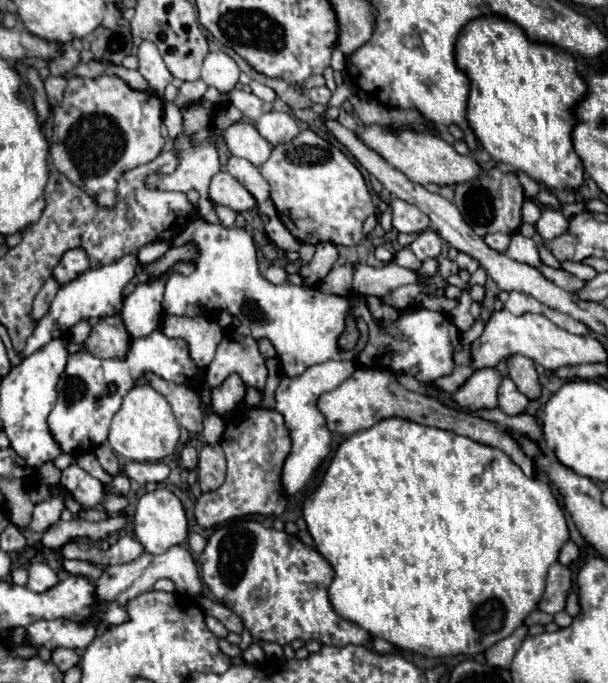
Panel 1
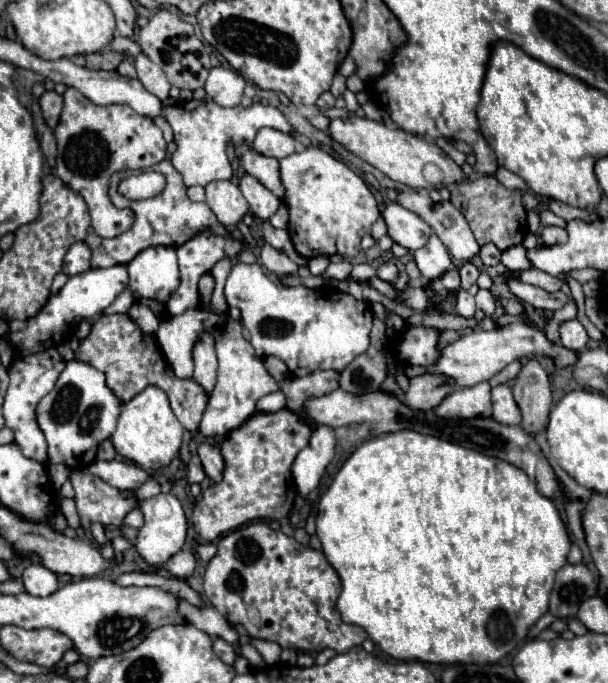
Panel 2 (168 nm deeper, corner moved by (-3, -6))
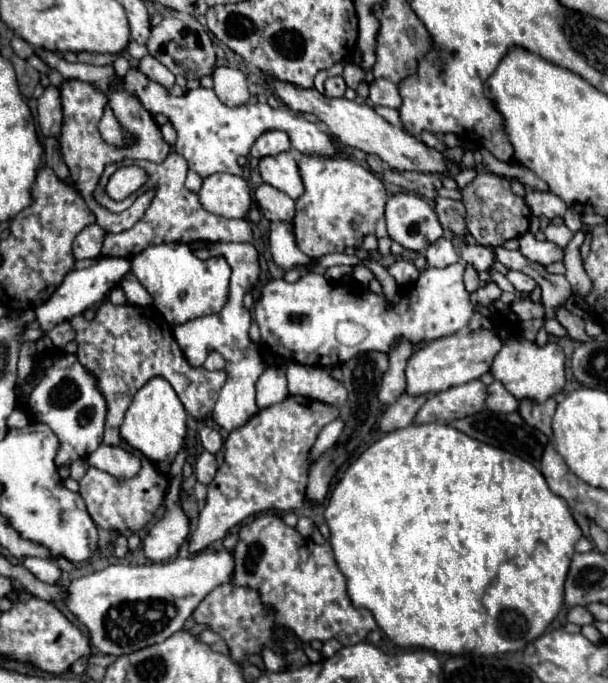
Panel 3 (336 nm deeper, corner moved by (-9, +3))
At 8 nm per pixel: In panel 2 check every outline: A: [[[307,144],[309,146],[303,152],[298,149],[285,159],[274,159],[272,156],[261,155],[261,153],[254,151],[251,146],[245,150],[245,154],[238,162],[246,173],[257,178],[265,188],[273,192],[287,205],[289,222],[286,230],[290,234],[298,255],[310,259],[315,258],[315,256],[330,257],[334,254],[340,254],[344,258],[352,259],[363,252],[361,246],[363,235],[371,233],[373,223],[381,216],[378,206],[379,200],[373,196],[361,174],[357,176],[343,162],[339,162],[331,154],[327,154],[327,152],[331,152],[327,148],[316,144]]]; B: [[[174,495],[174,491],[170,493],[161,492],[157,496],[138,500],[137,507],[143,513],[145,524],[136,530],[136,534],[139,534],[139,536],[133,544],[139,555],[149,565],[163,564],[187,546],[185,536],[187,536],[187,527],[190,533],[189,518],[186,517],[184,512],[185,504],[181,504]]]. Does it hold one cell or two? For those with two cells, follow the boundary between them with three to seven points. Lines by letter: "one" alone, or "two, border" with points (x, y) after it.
A: two, border (279, 159), (278, 171), (283, 189), (282, 198)
B: one

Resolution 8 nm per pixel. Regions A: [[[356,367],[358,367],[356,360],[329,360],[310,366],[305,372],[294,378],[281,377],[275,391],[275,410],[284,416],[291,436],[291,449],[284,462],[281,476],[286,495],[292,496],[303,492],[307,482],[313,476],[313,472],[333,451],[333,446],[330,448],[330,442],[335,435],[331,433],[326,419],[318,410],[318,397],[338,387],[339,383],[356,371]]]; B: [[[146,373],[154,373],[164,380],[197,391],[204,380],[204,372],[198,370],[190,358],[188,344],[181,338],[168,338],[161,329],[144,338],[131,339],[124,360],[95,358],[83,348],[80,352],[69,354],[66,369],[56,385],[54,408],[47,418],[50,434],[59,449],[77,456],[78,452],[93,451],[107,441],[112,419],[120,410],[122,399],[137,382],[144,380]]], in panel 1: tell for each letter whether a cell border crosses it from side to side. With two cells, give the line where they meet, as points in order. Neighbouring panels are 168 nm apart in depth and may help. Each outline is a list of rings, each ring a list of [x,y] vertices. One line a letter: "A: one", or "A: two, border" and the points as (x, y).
A: one
B: one

